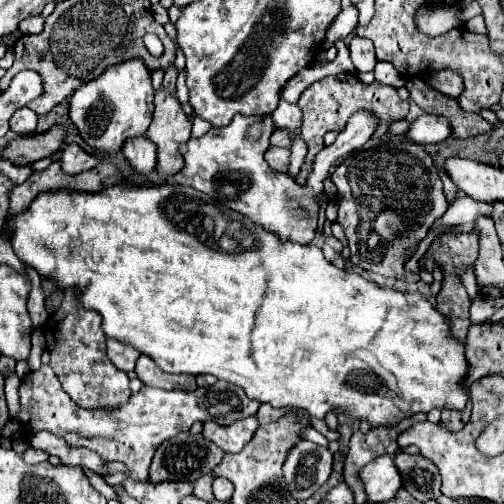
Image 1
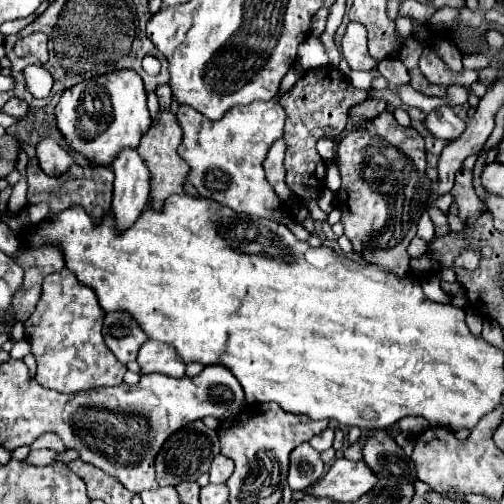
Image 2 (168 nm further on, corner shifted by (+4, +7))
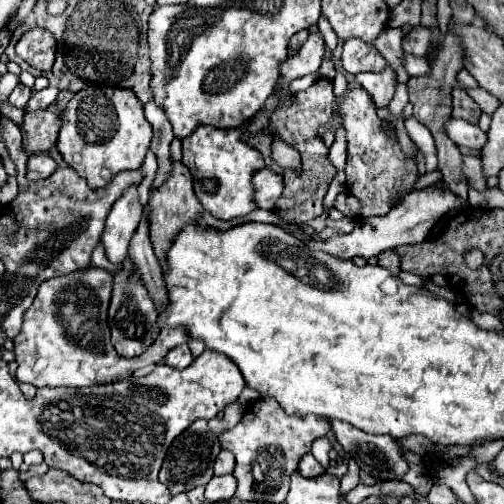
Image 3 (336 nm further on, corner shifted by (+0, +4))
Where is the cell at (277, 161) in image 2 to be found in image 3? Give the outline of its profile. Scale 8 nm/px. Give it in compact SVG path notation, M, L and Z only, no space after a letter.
M263 168L253 176L253 200L259 208L273 210L281 192L283 192L283 178L279 174Z

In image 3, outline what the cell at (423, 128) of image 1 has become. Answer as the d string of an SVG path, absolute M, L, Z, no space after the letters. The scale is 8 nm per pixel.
M451 118L445 128L447 128L447 136L457 146L467 146L471 150L481 150L485 146L487 134L477 124L471 124L471 122L459 120L459 118Z

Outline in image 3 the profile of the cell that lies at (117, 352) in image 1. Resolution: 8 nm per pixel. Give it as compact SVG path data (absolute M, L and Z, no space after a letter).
M125 268L125 272L117 272L113 282L115 284L113 284L113 296L111 296L111 306L109 306L111 342L119 356L133 358L133 356L143 354L143 350L151 346L155 338L159 336L161 328L157 328L157 312L141 280L129 280L129 268Z

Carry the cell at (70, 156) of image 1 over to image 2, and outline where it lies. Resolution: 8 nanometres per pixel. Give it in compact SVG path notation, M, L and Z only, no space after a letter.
M45 137L39 145L37 145L37 161L41 165L41 169L51 175L51 177L59 177L61 173L65 173L65 169L69 169L69 165L75 163L73 155L69 151L65 151L55 139Z

